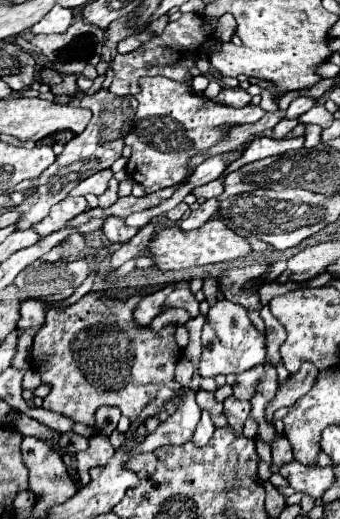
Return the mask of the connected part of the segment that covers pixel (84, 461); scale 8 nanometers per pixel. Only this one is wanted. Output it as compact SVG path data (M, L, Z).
M92 435L90 439L90 447L86 451L76 453L76 471L80 477L82 485L88 485L90 475L88 471L96 465L106 465L106 461L114 455L114 447L108 439L108 435Z

